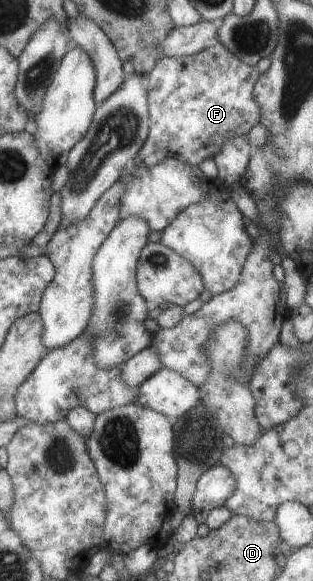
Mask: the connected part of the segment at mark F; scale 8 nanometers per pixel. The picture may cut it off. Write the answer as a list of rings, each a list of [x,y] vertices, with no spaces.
[[[216,41],[204,51],[191,56],[166,56],[143,78],[149,89],[151,130],[137,156],[142,164],[155,166],[168,158],[180,158],[189,164],[199,165],[221,154],[229,140],[250,133],[252,127],[261,123],[261,107],[254,97],[261,69],[257,65],[244,63],[225,43]]]

